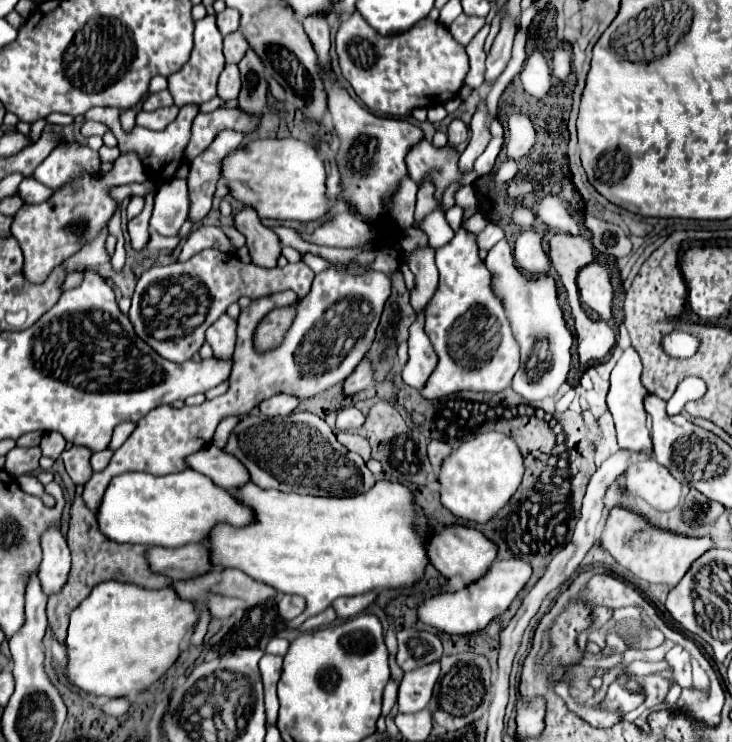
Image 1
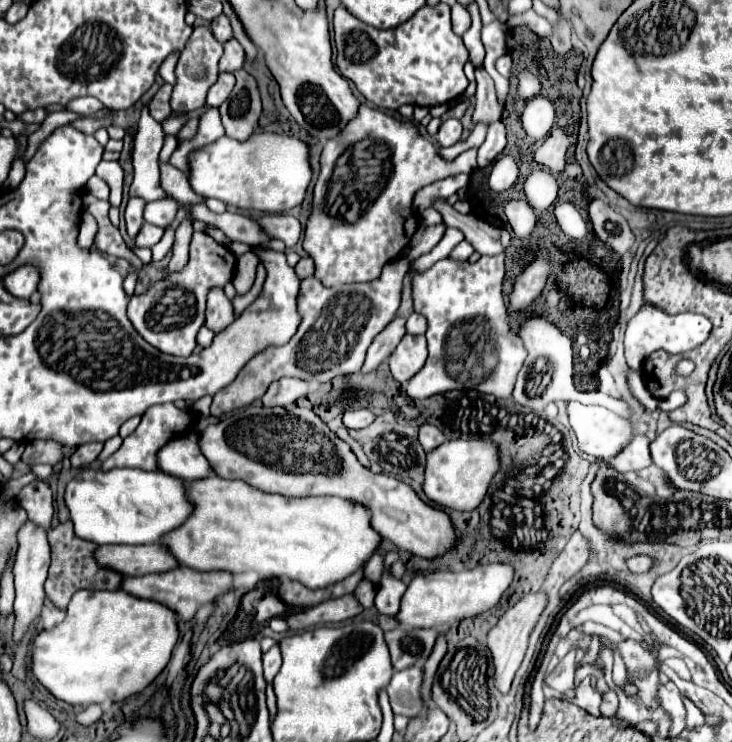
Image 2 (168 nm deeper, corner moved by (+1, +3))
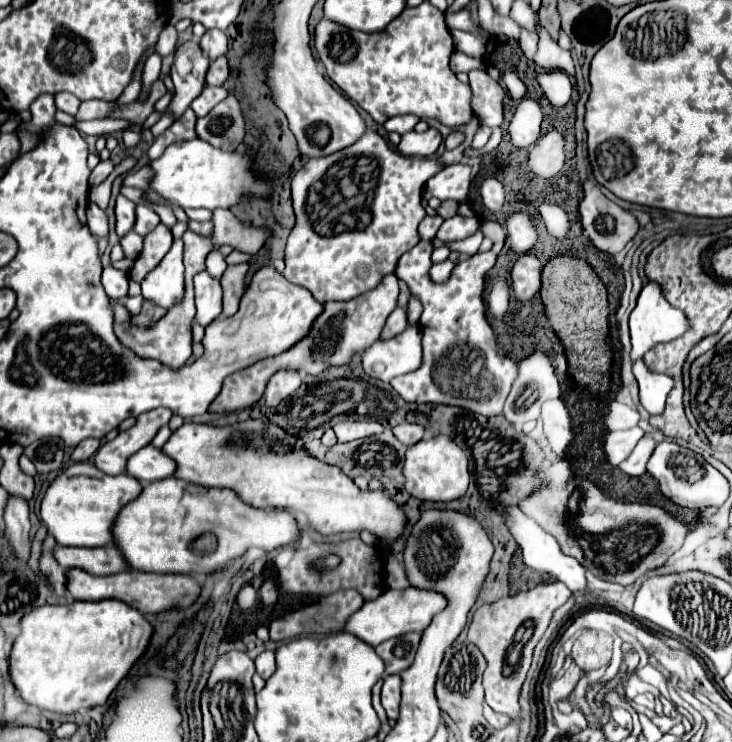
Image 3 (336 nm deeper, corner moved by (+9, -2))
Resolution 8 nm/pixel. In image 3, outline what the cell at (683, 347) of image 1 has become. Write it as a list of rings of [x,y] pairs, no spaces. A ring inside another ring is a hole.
[[[649,282],[639,298],[637,298],[637,306],[633,308],[631,316],[629,316],[629,334],[631,334],[631,362],[641,360],[653,346],[663,344],[663,342],[671,342],[677,340],[679,336],[683,336],[689,330],[689,322],[685,318],[683,312],[679,312],[677,308],[673,308],[661,294],[659,284]]]

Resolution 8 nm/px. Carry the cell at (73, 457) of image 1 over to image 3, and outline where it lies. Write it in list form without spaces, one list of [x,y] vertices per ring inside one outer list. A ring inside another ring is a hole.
[[[95,438],[83,440],[83,442],[73,450],[71,460],[73,460],[73,462],[87,462],[87,460],[93,458],[93,454],[99,450],[99,446],[101,446],[101,442],[95,440]]]

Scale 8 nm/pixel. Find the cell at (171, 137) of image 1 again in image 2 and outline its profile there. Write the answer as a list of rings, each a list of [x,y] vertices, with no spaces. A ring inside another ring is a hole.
[[[79,97],[79,99],[73,99],[69,105],[67,105],[69,111],[75,111],[75,113],[85,113],[85,115],[91,115],[99,109],[103,109],[103,103],[99,103],[99,99],[95,97]]]

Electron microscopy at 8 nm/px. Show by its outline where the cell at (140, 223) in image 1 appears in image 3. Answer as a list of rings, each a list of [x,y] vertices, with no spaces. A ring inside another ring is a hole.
[[[123,194],[117,196],[117,204],[115,204],[115,214],[117,214],[117,236],[123,238],[133,226],[135,226],[135,204],[125,198]]]

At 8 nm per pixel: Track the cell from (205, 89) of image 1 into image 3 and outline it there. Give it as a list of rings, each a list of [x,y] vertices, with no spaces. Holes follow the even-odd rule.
[[[185,42],[175,50],[175,60],[171,66],[171,80],[175,84],[175,96],[165,112],[153,112],[143,128],[151,128],[155,122],[161,120],[161,116],[169,114],[173,120],[179,120],[183,112],[189,108],[189,104],[201,94],[205,88],[205,74],[209,70],[211,60],[203,54],[199,44]]]

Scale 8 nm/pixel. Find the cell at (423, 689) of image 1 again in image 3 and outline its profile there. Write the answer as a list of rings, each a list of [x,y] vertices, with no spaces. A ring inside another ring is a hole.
[[[387,676],[381,690],[381,704],[389,718],[399,716],[399,702],[401,702],[401,676]]]

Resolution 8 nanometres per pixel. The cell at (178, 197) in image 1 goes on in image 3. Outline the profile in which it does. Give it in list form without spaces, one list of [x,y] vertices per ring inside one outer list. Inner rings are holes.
[[[143,204],[137,206],[137,222],[135,222],[135,228],[133,228],[137,234],[147,236],[159,222],[161,222],[161,220],[159,220],[159,216],[157,216],[153,210],[149,210],[149,208],[143,206]]]

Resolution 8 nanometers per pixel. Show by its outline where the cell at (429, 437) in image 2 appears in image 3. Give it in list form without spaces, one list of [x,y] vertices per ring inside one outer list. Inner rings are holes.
[[[399,424],[393,428],[393,434],[397,436],[399,442],[403,442],[405,446],[411,448],[411,444],[417,444],[423,440],[423,434],[425,434],[425,428],[419,426],[419,424]]]

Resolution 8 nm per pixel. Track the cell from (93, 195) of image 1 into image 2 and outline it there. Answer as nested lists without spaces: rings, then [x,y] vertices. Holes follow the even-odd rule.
[[[25,265],[5,275],[1,281],[3,287],[17,299],[29,299],[35,293],[35,287],[39,283],[39,271],[35,271],[35,267],[31,265]]]

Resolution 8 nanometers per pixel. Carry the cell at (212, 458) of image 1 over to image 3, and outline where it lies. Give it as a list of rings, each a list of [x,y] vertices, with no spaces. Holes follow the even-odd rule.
[[[149,444],[147,448],[141,448],[135,456],[131,456],[131,460],[127,462],[127,474],[135,476],[141,484],[171,478],[175,476],[175,460],[161,448]]]

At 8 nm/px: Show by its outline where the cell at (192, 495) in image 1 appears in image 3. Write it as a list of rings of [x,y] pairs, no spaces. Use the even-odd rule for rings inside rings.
[[[77,462],[49,484],[41,502],[41,520],[47,524],[47,532],[55,536],[59,546],[107,546],[115,542],[113,526],[119,512],[123,506],[133,502],[141,490],[143,486],[133,476],[107,476],[99,472],[91,462]]]

